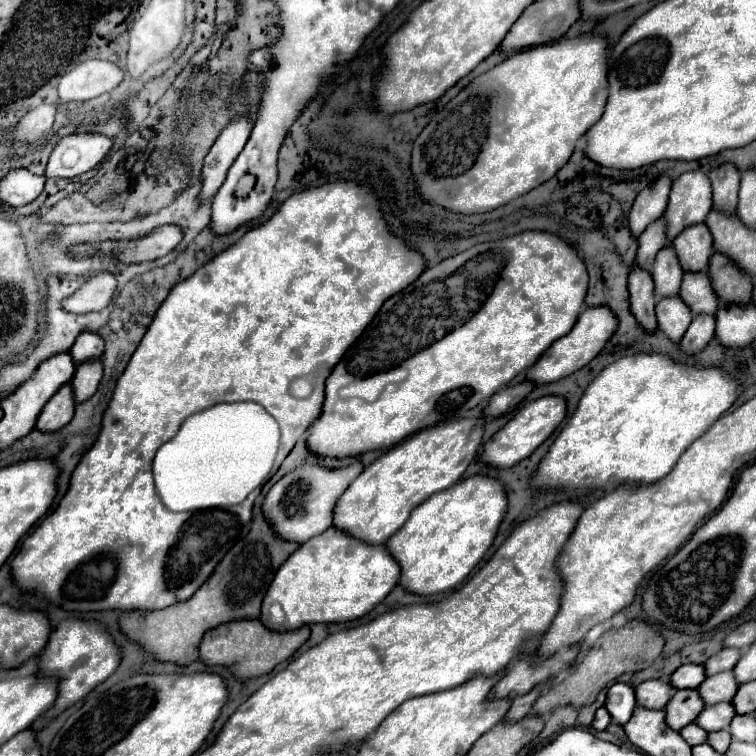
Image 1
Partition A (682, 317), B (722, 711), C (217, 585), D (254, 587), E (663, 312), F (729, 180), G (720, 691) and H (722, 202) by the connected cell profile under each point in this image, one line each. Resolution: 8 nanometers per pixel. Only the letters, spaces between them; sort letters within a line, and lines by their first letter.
A E
B
C D
F H
G

